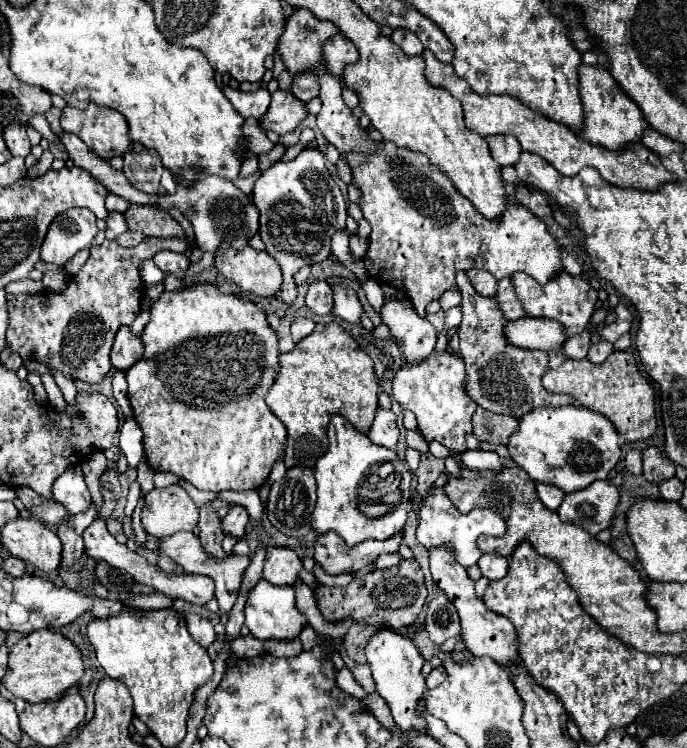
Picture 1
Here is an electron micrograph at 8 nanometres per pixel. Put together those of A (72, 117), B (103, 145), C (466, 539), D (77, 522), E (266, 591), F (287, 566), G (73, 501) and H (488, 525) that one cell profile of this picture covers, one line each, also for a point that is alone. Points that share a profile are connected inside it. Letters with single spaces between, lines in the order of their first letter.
A B
C H
D
E
F
G

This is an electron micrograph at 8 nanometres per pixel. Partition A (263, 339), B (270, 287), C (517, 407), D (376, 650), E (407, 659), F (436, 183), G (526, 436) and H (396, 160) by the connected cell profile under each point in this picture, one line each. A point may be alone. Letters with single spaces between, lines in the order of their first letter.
A
B
C
D E
F H
G

